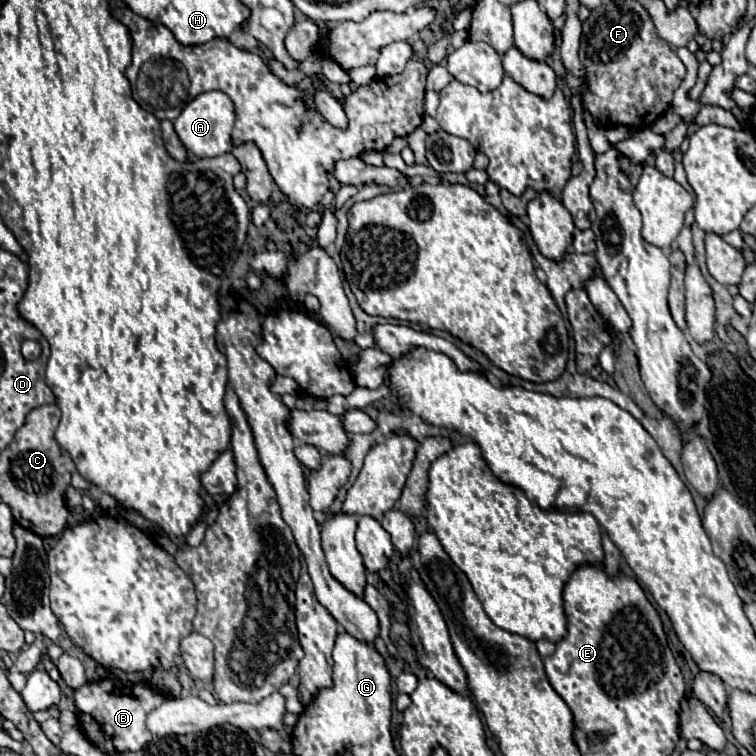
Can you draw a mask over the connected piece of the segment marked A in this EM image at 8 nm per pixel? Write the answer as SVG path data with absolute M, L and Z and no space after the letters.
M203 92L193 102L189 102L179 118L173 122L175 132L181 140L181 144L193 152L197 158L213 158L219 154L225 154L233 148L231 144L231 130L235 122L235 106L233 100L223 92Z

